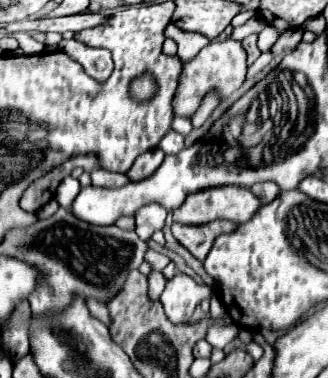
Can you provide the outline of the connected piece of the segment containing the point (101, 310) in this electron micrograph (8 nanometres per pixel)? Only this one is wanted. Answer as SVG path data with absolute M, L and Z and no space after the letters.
M93 298L86 300L86 305L88 306L92 316L102 321L107 327L111 325L112 321L110 319L109 311L105 305L99 303Z

